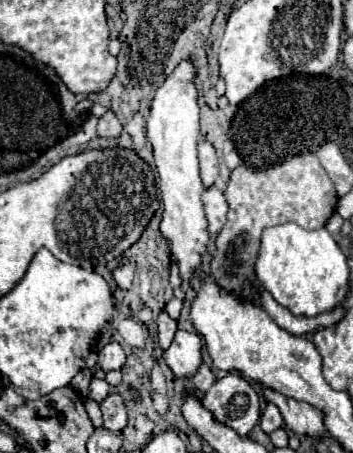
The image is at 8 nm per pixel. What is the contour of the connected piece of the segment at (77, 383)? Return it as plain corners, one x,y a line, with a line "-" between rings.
85,368
83,372
79,372
73,380
71,380
71,388
75,388
75,392
79,392
79,396
83,396
83,398
87,398
89,396
89,382
91,382
91,378
93,378
93,374
91,374
91,370
89,368

